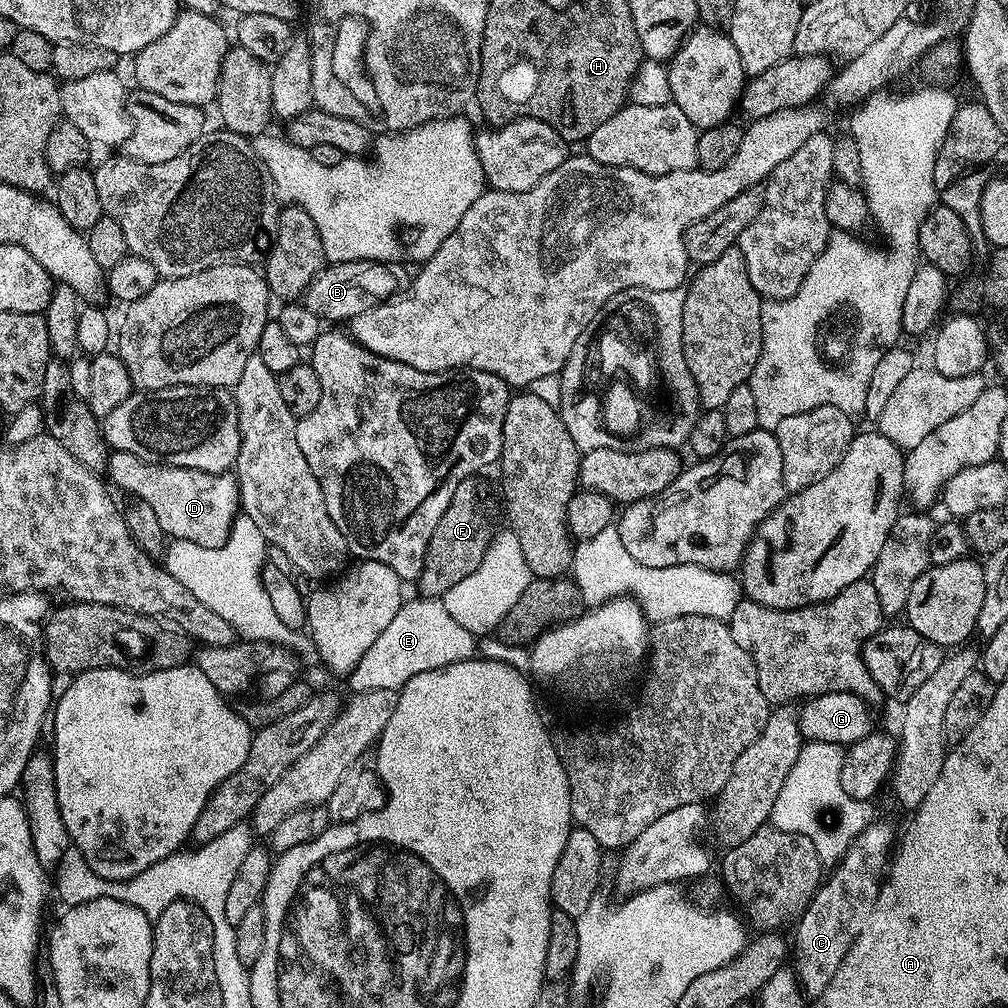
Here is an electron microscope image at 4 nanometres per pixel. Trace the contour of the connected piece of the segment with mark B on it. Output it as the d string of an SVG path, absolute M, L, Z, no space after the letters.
M355 260L341 264L328 264L313 278L304 292L302 302L306 307L318 314L321 322L328 320L344 320L351 322L358 314L374 310L387 300L408 291L410 272L400 262L382 260Z

